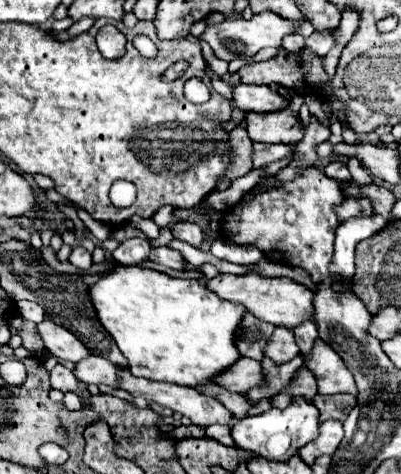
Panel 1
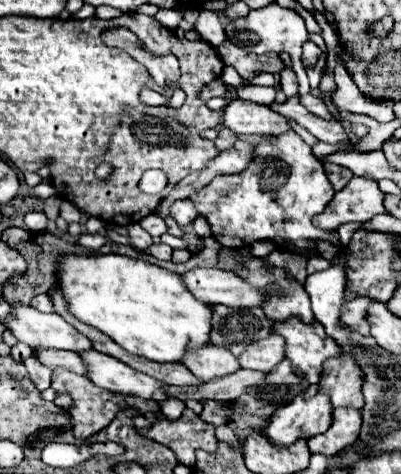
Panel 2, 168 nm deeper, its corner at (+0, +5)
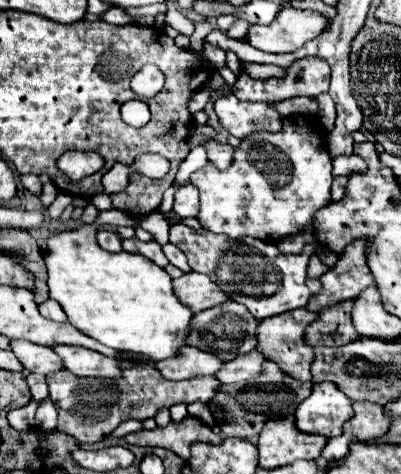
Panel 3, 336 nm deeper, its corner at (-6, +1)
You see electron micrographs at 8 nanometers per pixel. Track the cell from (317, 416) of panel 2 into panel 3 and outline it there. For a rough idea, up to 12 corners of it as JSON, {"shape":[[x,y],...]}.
{"shape":[[314,384],[296,408],[296,428],[340,436],[352,402],[336,384]]}

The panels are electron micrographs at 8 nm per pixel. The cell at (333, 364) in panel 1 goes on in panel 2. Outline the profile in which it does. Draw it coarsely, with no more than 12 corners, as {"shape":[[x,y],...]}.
{"shape":[[298,318],[274,322],[286,340],[286,358],[310,384],[320,382],[322,362],[340,346]]}

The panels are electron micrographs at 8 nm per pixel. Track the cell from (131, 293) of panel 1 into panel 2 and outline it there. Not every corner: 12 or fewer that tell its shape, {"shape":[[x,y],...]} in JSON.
{"shape":[[62,254],[70,314],[124,350],[180,362],[212,310],[144,260]]}

